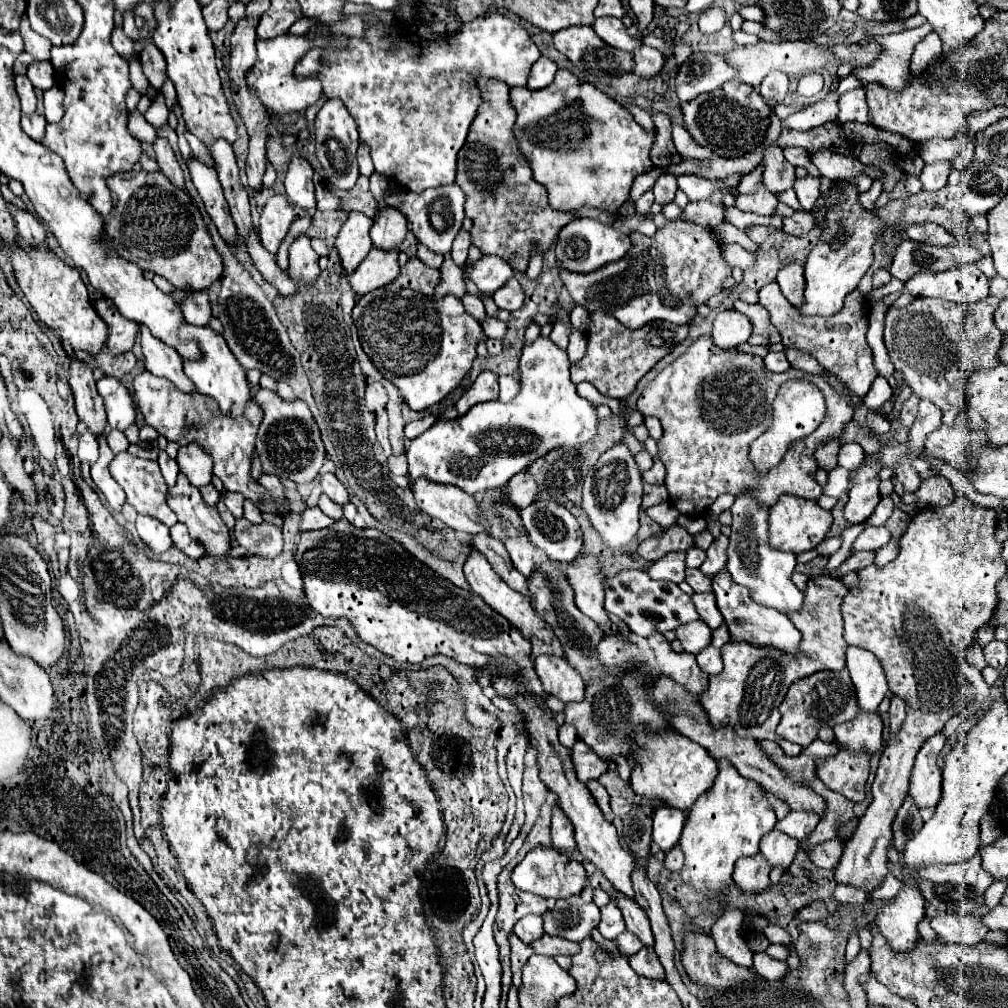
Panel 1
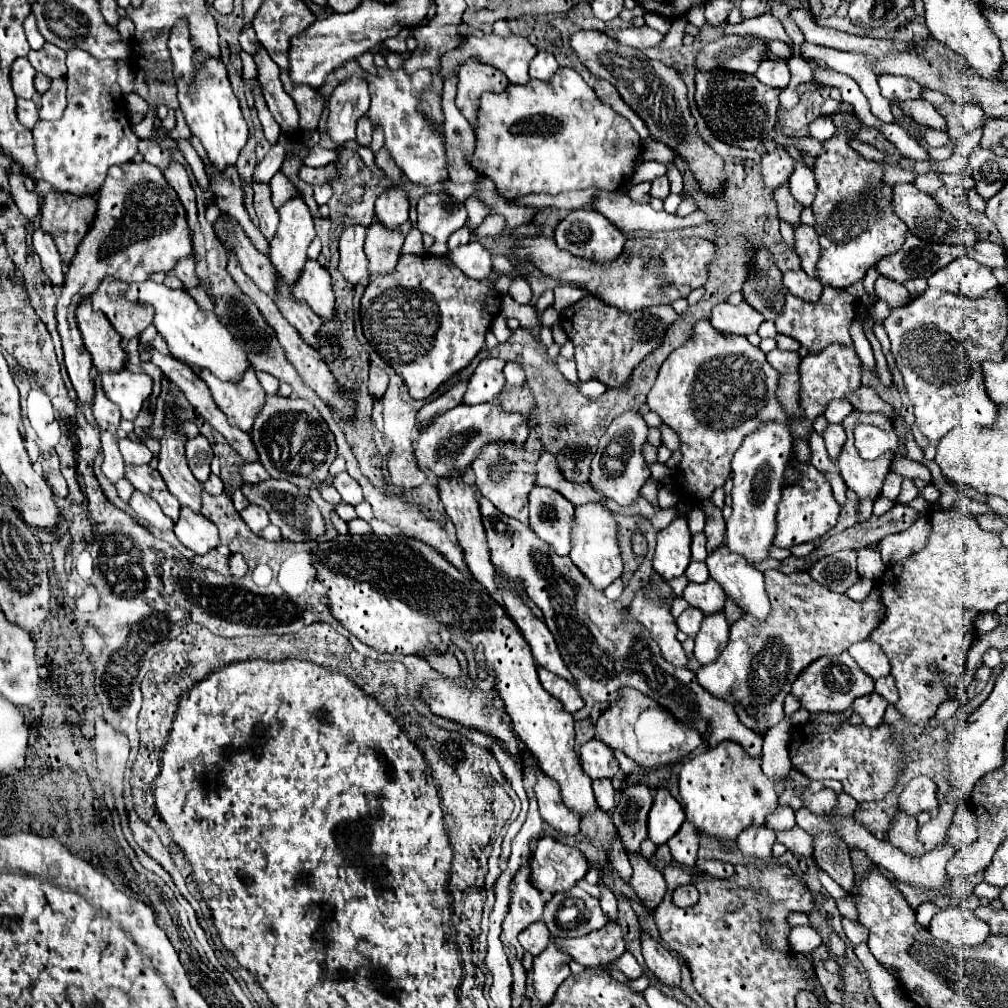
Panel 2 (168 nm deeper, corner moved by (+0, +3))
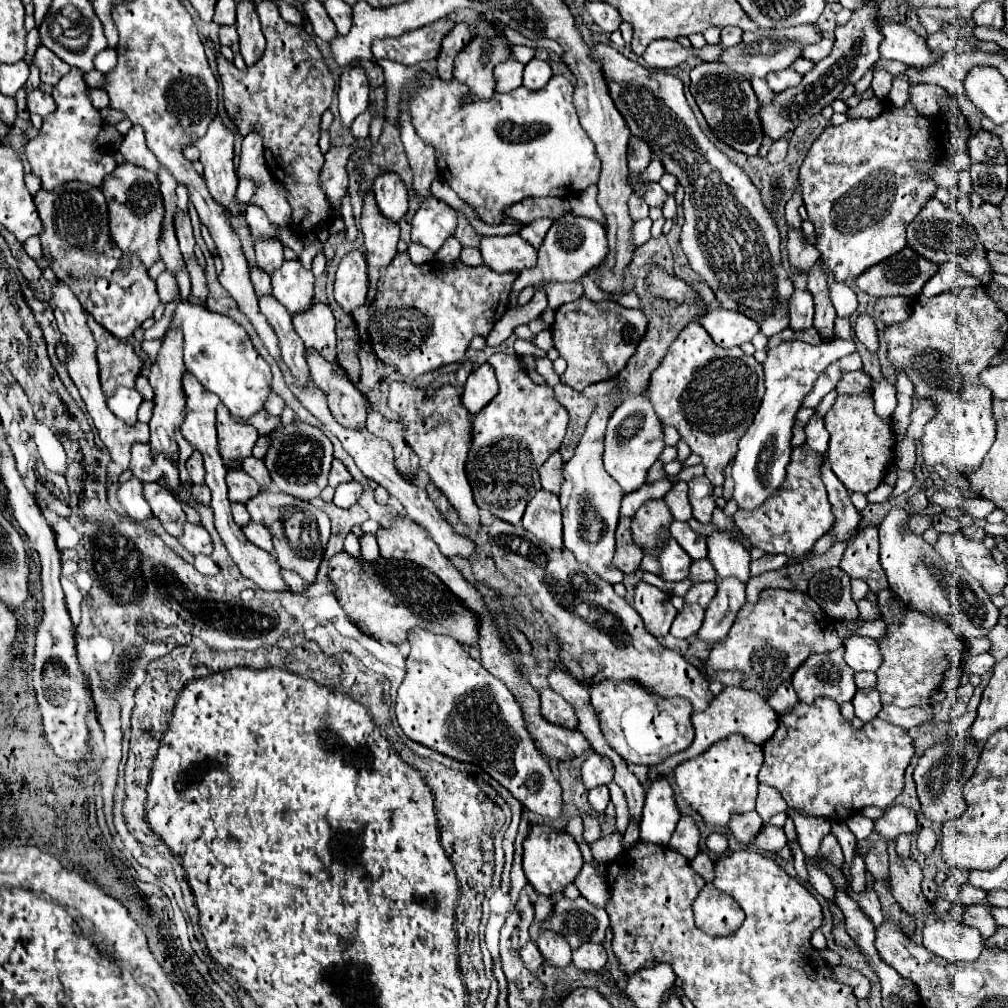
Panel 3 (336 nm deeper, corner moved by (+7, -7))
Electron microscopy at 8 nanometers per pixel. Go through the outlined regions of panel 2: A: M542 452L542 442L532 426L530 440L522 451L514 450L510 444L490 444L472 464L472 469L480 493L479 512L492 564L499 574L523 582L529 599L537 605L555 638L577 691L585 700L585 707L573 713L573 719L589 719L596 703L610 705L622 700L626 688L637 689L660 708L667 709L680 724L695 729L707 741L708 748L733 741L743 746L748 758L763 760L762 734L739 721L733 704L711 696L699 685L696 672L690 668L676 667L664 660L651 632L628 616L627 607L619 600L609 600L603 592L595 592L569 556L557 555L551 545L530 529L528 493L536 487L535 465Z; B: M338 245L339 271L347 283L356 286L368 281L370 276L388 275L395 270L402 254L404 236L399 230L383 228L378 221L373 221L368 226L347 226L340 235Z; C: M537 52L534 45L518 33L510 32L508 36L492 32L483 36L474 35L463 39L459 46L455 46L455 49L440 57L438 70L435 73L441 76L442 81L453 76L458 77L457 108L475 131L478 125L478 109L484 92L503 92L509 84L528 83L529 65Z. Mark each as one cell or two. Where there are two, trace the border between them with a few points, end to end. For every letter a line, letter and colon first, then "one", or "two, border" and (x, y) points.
A: two, border (480, 496), (484, 496), (500, 512), (527, 525)
B: two, border (368, 226), (366, 228), (363, 250), (367, 260), (367, 272), (370, 275)
C: two, border (456, 75), (457, 70), (468, 59), (474, 57), (500, 70), (509, 83)

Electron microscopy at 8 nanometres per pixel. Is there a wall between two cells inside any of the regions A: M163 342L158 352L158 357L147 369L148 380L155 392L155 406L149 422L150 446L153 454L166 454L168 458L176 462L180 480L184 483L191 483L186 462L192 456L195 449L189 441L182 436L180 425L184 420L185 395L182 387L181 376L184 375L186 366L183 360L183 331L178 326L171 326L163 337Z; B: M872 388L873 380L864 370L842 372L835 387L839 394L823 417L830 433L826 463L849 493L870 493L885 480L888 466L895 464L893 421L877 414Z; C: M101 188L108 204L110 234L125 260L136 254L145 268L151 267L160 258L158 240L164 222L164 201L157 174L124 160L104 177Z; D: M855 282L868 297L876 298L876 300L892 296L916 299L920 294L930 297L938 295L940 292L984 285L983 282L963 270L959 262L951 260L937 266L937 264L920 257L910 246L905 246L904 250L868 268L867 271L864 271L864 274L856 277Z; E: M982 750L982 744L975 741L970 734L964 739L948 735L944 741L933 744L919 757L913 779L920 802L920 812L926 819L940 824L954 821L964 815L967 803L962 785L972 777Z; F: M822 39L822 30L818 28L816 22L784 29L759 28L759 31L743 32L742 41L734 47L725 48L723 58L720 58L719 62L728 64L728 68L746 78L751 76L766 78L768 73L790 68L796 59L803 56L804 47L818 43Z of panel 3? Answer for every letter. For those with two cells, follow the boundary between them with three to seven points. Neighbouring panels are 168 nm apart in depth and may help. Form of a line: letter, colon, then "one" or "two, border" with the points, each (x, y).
A: two, border (178, 430), (174, 432), (178, 453), (176, 462)
B: two, border (871, 389), (853, 394), (838, 394)
C: one
D: two, border (937, 266), (935, 272), (923, 285), (922, 293)
E: one
F: one

